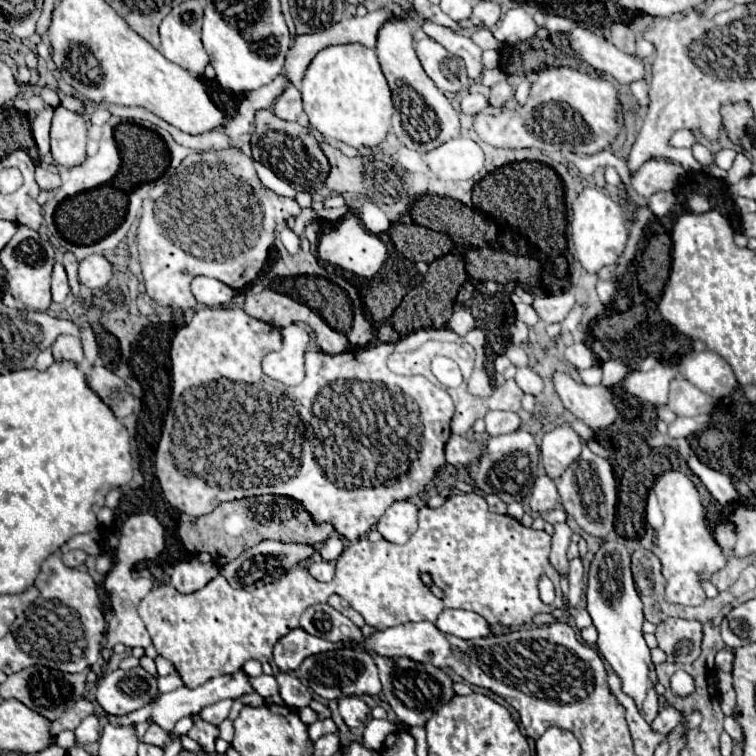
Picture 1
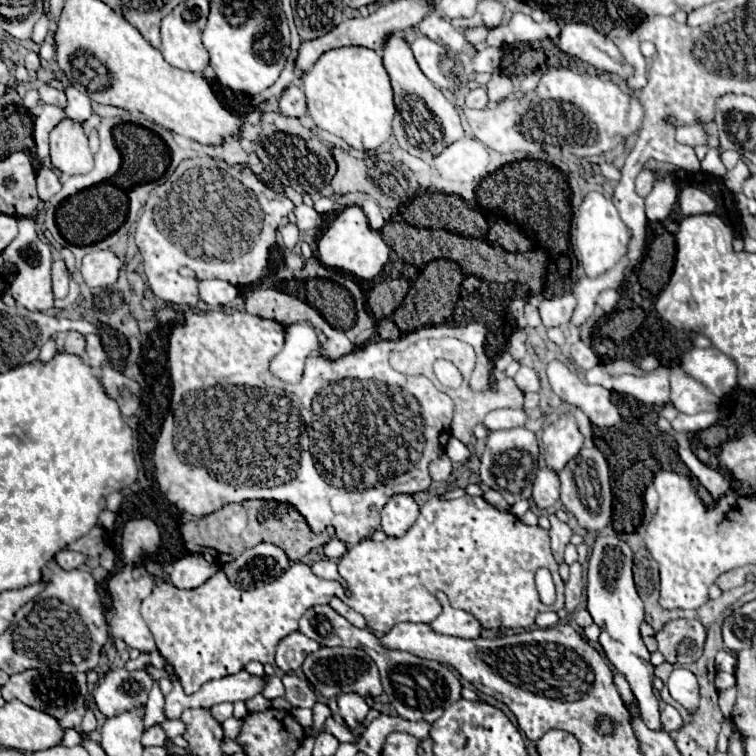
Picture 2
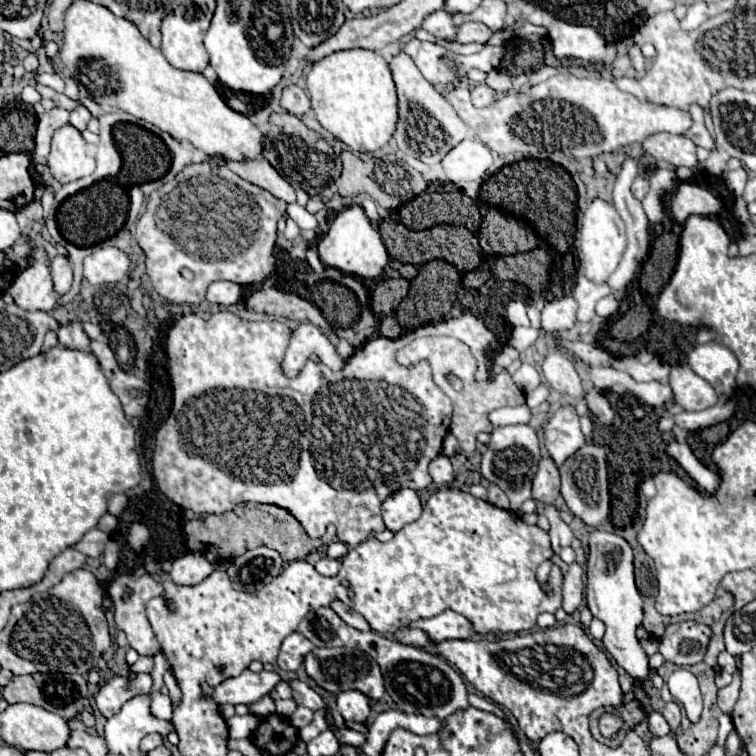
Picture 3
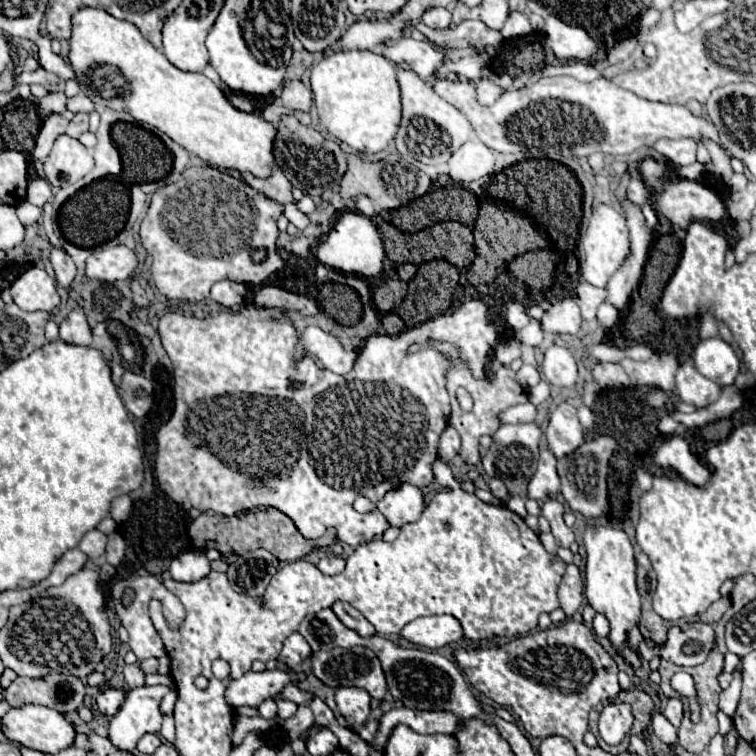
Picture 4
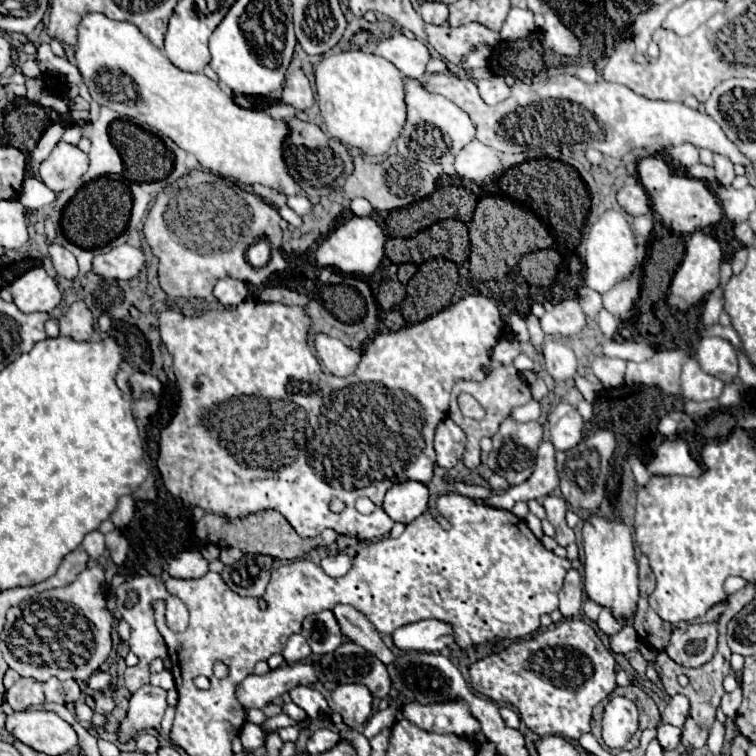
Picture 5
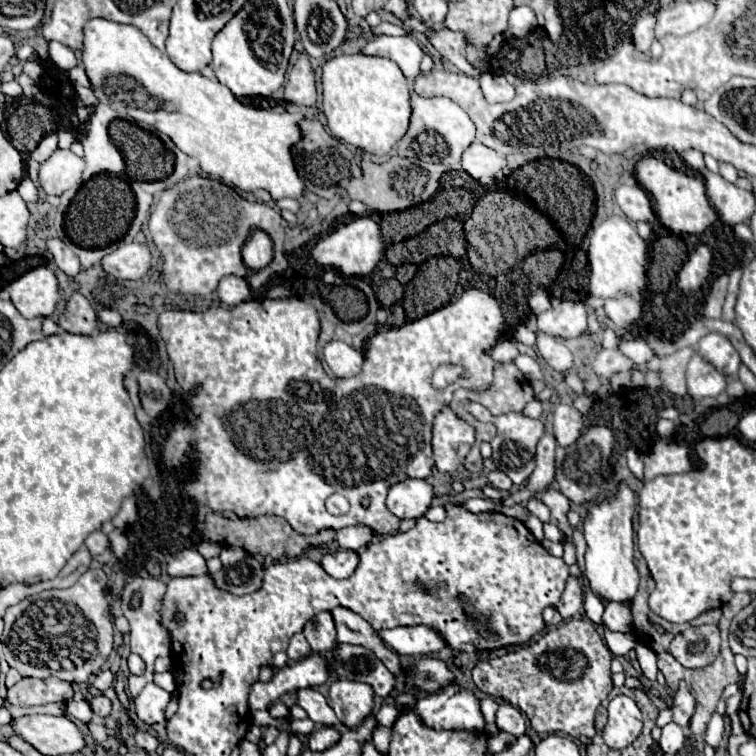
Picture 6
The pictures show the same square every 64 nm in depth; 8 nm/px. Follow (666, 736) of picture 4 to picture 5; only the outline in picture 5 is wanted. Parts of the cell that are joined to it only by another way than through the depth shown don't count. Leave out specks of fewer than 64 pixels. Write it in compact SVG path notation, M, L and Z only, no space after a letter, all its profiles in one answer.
M660 724L658 726L658 742L664 750L676 750L682 740L682 728L670 726L670 724Z

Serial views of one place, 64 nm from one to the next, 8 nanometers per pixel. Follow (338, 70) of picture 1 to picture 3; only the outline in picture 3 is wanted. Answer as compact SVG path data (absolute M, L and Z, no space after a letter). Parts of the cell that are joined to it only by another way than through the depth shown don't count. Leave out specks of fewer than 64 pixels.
M342 50L316 62L306 78L318 122L354 152L376 152L388 144L398 122L398 96L388 62L372 50Z

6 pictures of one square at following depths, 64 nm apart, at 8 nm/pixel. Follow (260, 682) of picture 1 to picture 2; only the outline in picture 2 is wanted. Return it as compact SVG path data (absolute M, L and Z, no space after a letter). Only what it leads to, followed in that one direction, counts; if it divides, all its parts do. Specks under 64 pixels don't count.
M270 676L270 680L268 680L268 688L264 688L262 694L264 694L266 698L270 698L270 700L274 700L274 698L284 698L286 690L284 690L282 680L280 680L278 676Z

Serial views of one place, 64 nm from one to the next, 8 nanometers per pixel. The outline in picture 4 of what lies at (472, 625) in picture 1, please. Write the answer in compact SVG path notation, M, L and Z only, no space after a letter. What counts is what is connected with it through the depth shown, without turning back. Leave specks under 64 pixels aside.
M428 616L416 618L400 630L400 638L426 650L438 650L442 646L462 640L460 622L454 616Z

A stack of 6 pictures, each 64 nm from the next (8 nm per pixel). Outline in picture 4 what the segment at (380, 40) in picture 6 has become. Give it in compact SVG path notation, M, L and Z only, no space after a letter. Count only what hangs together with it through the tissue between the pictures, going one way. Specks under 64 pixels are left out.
M400 36L398 40L386 42L382 56L392 60L398 68L416 72L422 80L434 74L434 68L444 60L444 52L430 44L428 40L414 40L410 36Z

